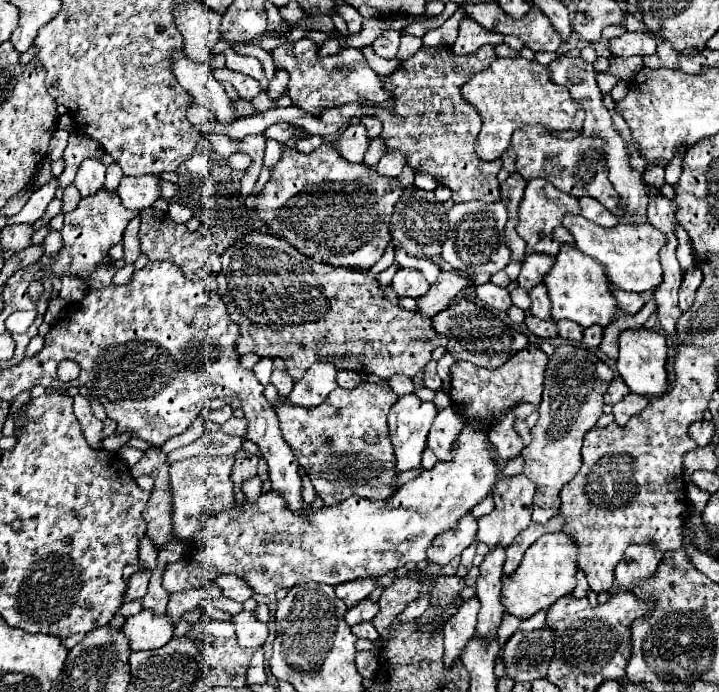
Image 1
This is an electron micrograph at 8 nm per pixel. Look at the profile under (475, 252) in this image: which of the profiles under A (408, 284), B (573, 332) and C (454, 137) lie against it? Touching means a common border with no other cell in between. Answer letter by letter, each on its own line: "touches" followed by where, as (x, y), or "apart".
A: apart
B: apart
C: touches (478, 200)

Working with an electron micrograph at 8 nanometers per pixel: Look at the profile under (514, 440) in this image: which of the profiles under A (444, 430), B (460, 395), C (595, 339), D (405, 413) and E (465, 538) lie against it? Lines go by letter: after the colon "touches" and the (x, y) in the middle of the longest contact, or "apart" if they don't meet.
A: apart
B: touches (501, 416)
C: apart
D: apart
E: apart

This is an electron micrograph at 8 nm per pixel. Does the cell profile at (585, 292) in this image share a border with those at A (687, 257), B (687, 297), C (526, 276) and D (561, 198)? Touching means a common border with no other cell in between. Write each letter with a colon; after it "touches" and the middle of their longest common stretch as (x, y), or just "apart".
A: apart
B: apart
C: touches (549, 269)
D: touches (566, 243)

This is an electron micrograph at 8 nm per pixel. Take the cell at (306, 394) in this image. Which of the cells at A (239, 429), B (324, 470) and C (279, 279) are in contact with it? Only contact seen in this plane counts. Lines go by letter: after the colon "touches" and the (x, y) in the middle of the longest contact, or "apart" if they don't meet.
A: apart
B: touches (314, 406)
C: touches (316, 362)

